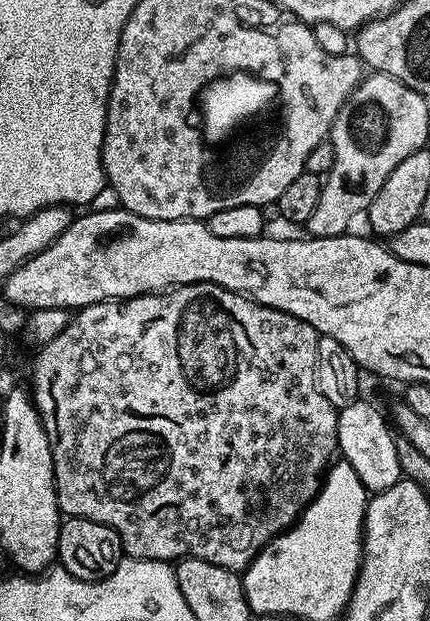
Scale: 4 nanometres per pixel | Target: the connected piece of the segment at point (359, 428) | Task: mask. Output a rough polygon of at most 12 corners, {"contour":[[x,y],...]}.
{"contour":[[379,408],[337,412],[337,450],[366,491],[403,478],[395,431]]}

